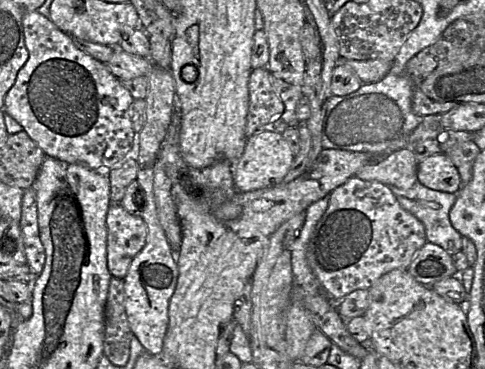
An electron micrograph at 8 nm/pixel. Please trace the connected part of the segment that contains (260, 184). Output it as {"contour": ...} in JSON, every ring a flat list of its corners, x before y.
{"contour":[[257,132,246,140,244,152,234,165,233,176,236,190,249,192,281,184,291,168,294,157,288,143,280,133]]}

